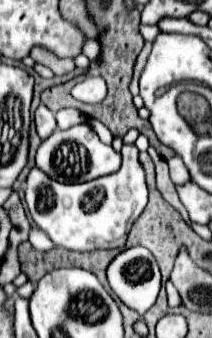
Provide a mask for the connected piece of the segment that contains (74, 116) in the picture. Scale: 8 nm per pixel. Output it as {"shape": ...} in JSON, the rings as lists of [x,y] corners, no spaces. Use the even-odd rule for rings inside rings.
{"shape":[[[61,109],[55,113],[55,117],[57,117],[59,129],[69,129],[71,125],[79,125],[85,121],[85,117],[77,109]]]}

